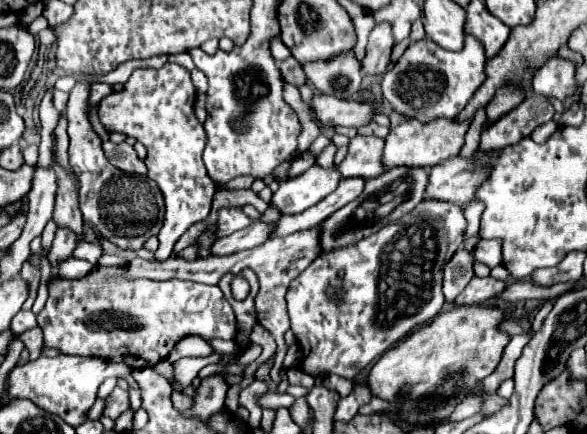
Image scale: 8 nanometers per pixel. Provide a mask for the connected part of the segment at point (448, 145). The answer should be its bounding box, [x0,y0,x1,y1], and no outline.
[384,119,470,171]

